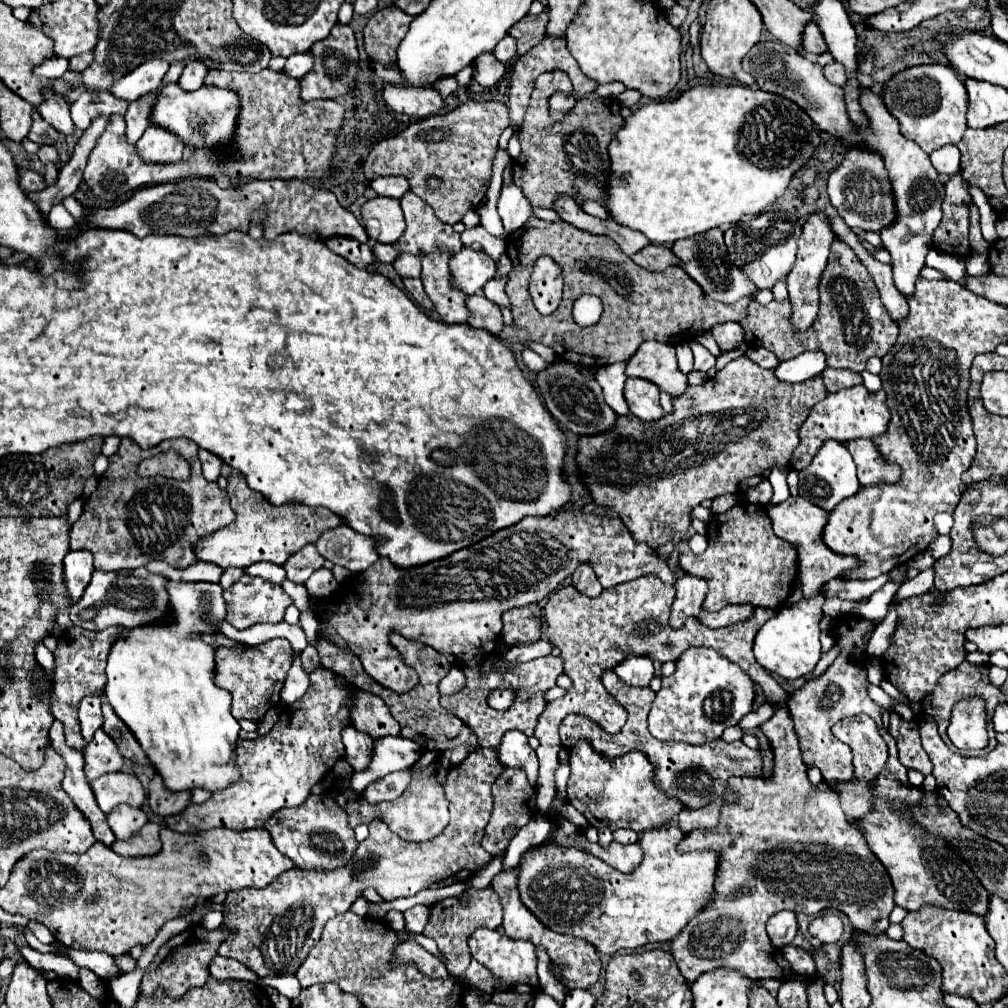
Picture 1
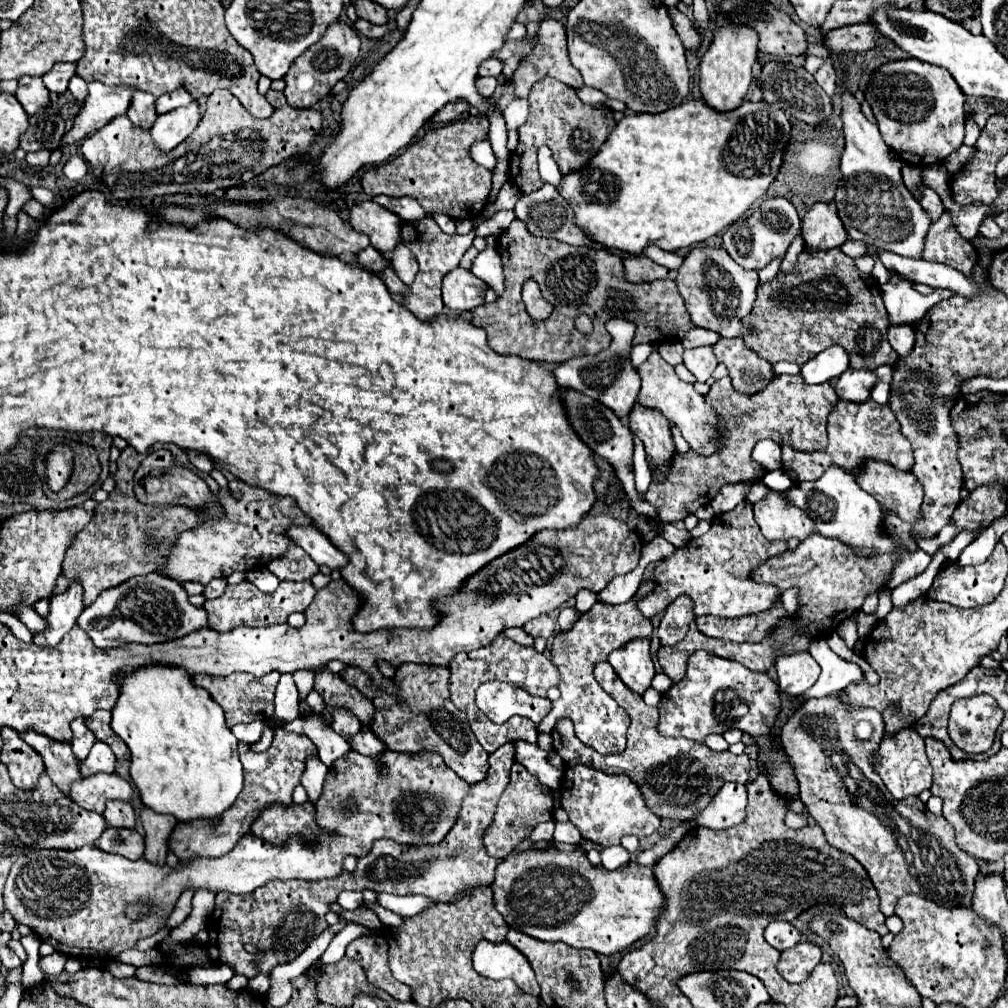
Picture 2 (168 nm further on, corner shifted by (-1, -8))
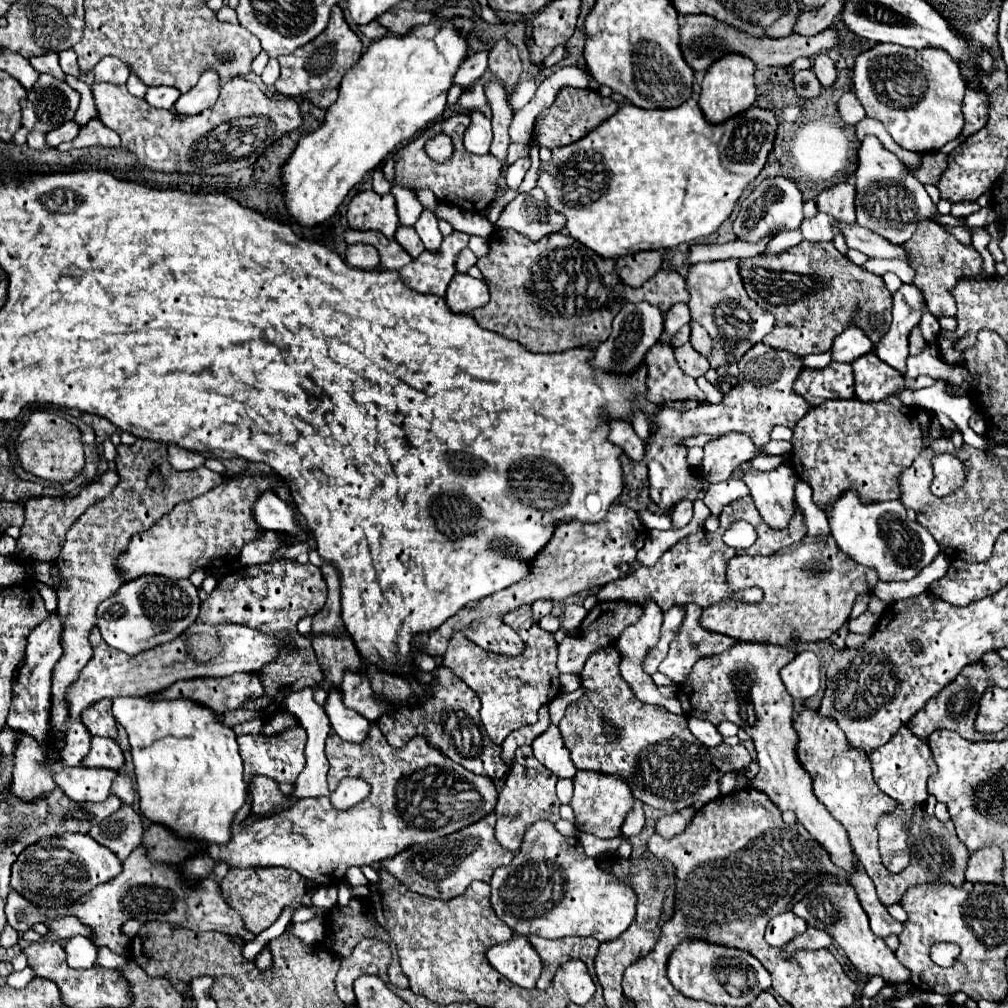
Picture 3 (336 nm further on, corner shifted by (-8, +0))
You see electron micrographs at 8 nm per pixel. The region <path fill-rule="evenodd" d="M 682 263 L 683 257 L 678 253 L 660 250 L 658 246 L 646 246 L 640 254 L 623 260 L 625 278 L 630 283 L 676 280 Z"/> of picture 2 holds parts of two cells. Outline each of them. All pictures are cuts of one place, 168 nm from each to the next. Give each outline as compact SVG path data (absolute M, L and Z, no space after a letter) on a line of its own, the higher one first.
M646 246L640 254L635 254L635 257L648 257L651 261L671 270L678 270L683 263L683 257L678 253L660 250L658 246Z
M628 257L623 260L625 278L630 283L651 283L660 279L676 280L678 270L667 269L648 257Z

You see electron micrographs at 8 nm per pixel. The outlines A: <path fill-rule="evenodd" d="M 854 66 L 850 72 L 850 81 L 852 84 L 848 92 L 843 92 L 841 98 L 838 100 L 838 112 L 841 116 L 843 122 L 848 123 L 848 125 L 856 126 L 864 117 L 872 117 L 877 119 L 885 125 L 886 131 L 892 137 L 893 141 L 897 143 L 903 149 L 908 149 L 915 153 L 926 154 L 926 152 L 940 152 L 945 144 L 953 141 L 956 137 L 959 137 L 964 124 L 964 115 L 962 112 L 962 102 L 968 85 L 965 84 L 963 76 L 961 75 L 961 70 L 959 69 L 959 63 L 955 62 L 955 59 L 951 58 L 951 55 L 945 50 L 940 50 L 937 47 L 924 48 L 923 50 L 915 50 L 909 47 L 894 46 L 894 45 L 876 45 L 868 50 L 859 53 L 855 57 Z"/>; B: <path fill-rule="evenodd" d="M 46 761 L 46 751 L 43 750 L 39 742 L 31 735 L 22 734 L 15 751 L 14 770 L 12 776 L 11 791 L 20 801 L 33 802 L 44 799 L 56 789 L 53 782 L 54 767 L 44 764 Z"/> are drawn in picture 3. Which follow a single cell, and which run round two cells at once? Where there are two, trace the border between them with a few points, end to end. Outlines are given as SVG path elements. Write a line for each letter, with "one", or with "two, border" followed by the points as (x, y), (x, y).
A: two, border (849, 90), (858, 100), (866, 116)
B: one

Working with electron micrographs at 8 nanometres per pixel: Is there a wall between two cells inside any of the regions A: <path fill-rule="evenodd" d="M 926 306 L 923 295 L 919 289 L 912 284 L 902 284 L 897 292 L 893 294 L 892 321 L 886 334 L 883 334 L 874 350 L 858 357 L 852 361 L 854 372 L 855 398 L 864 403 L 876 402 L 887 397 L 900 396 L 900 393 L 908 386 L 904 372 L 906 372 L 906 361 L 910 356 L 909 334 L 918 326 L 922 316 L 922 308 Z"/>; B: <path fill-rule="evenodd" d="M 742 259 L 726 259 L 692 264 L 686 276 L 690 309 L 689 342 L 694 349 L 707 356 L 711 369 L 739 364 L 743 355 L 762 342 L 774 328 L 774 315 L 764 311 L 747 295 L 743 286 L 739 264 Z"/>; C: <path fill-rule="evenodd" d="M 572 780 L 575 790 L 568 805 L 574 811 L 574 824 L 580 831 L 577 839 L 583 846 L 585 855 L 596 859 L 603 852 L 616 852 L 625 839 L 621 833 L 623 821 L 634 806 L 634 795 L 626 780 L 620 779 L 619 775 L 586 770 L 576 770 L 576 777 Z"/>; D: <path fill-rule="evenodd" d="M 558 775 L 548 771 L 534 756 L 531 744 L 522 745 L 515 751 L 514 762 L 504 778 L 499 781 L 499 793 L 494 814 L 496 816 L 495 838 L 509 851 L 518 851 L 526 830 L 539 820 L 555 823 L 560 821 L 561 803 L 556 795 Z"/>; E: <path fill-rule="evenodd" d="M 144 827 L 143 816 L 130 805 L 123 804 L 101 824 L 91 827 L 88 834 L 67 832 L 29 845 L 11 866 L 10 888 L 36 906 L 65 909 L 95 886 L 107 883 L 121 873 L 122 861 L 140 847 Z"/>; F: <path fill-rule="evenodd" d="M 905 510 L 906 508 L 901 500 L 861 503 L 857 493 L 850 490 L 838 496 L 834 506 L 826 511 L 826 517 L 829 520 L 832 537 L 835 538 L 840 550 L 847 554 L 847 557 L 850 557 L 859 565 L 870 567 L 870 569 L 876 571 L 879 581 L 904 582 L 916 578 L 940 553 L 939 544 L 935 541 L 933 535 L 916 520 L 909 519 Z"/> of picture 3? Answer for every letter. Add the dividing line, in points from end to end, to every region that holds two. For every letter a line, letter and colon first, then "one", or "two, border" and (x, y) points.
A: two, border (872, 351), (888, 364), (903, 376)
B: two, border (692, 320), (694, 319), (698, 322), (711, 338), (712, 344), (708, 356)
C: two, border (580, 832), (592, 832), (596, 836), (605, 839), (621, 834)
D: one
E: two, border (87, 834), (100, 844), (106, 846), (121, 861)
F: one

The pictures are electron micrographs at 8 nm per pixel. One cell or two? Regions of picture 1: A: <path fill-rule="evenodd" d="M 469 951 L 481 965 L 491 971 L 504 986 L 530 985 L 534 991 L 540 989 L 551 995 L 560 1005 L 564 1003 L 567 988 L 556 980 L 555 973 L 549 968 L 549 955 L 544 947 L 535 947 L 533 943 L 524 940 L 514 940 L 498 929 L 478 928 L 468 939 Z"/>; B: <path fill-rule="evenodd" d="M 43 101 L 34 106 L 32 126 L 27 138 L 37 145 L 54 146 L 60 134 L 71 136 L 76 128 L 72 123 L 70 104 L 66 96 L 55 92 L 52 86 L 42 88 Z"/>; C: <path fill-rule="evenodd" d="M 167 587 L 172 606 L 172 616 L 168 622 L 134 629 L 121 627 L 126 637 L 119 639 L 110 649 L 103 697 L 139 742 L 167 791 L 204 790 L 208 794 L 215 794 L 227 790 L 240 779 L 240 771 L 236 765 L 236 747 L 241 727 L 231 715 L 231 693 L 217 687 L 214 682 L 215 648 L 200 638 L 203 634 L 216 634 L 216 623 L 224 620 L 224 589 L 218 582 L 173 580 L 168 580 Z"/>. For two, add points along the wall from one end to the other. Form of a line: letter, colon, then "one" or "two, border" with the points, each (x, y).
A: two, border (535, 947), (534, 954), (537, 959), (536, 975), (539, 988)
B: two, border (34, 112), (36, 111), (59, 134)
C: one

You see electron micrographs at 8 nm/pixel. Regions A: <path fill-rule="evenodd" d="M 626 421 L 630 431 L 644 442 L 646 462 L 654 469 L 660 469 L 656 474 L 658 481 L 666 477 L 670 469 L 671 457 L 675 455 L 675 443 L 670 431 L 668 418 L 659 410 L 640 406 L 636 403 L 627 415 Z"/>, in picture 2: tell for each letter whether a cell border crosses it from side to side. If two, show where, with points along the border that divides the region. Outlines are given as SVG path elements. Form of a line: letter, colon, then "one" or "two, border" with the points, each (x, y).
A: one

